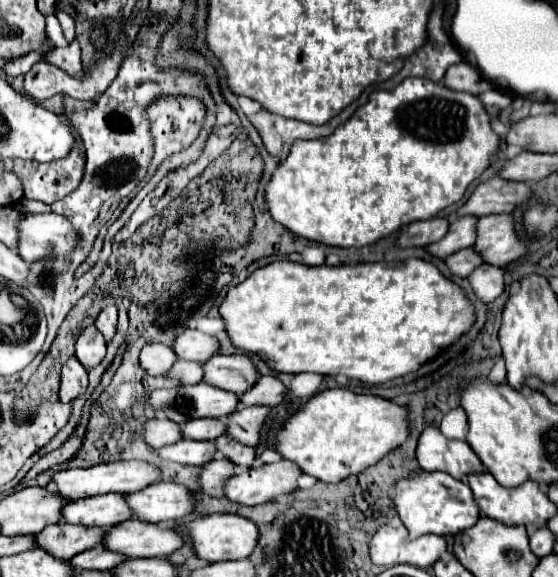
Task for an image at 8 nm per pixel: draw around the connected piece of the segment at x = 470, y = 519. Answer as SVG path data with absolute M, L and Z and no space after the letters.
M418 471L410 479L402 479L394 487L394 505L398 515L412 537L422 537L428 533L436 535L456 535L466 531L480 519L480 507L474 501L472 489L464 481L456 481L448 473L428 473Z

